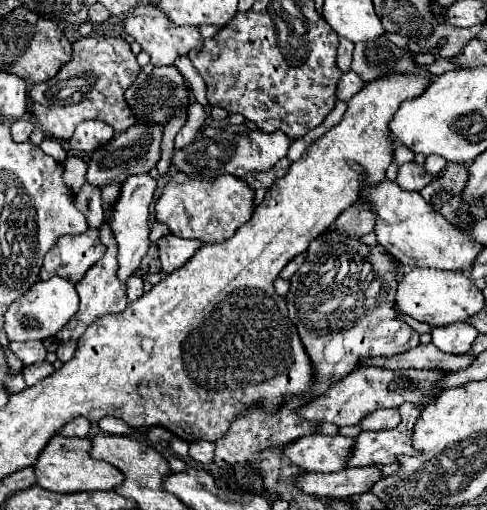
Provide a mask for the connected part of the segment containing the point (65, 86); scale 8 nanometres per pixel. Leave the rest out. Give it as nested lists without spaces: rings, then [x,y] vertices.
[[[84,37],[72,47],[72,59],[64,63],[50,81],[38,83],[30,89],[34,117],[56,139],[70,139],[76,125],[86,119],[104,121],[114,127],[116,133],[126,131],[134,125],[134,113],[124,99],[124,91],[142,71],[130,43],[122,37]]]

